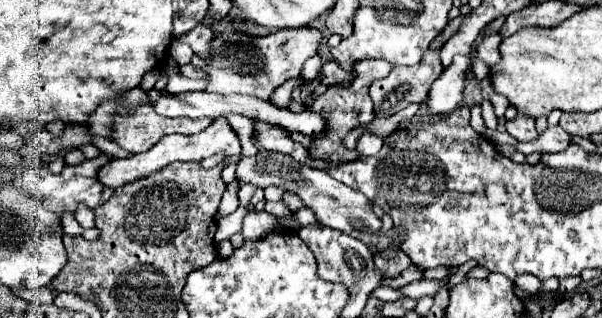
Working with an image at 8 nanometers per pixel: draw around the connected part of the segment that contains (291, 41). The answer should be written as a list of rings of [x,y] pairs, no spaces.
[[[301,27],[301,29],[281,29],[277,33],[265,37],[245,37],[239,35],[239,41],[231,41],[235,29],[215,35],[209,43],[209,61],[193,55],[191,63],[197,69],[207,73],[205,91],[211,93],[239,93],[239,95],[253,95],[257,99],[267,101],[269,95],[289,79],[301,77],[303,63],[317,53],[317,47],[323,39],[323,33],[315,27]]]

